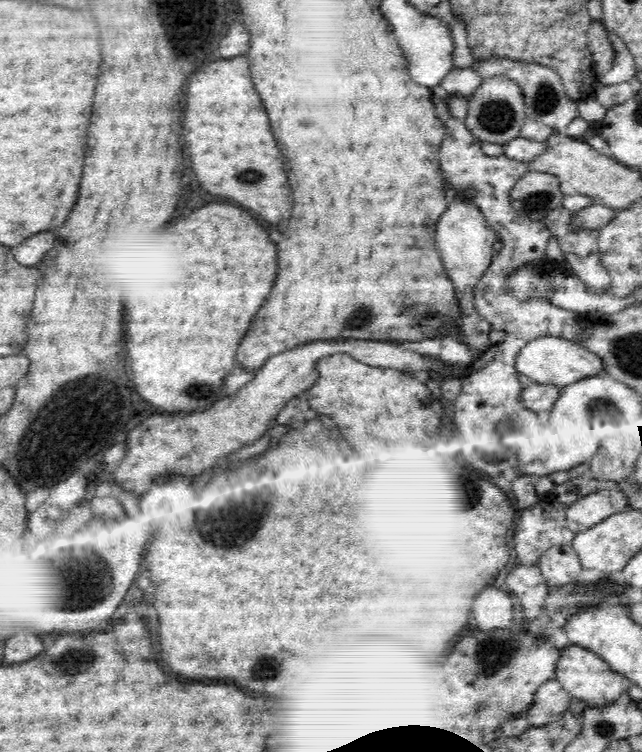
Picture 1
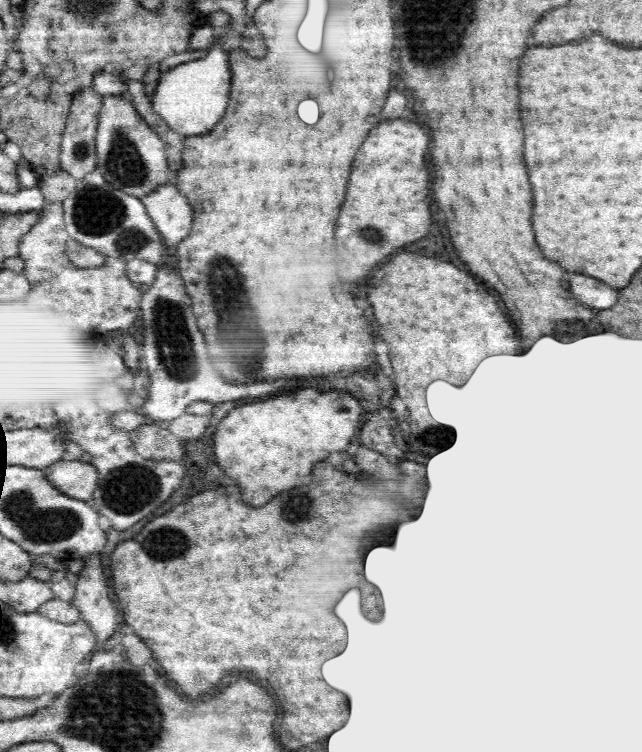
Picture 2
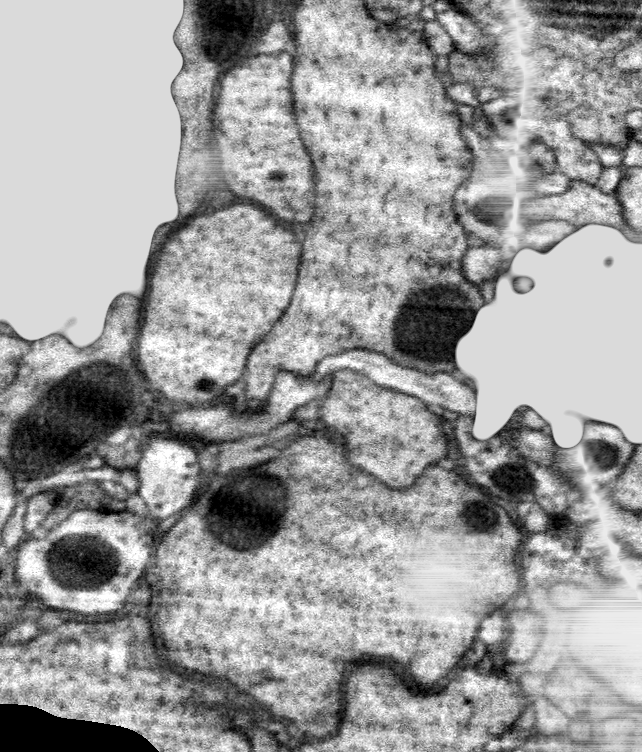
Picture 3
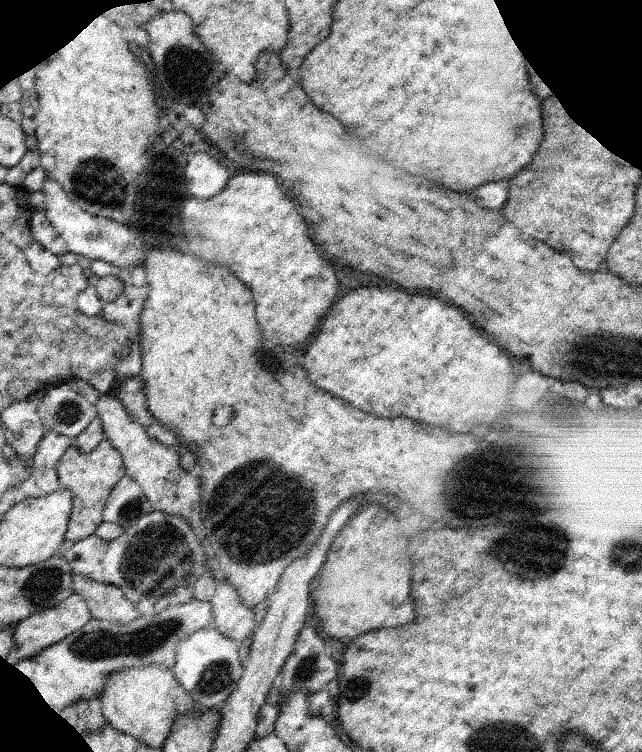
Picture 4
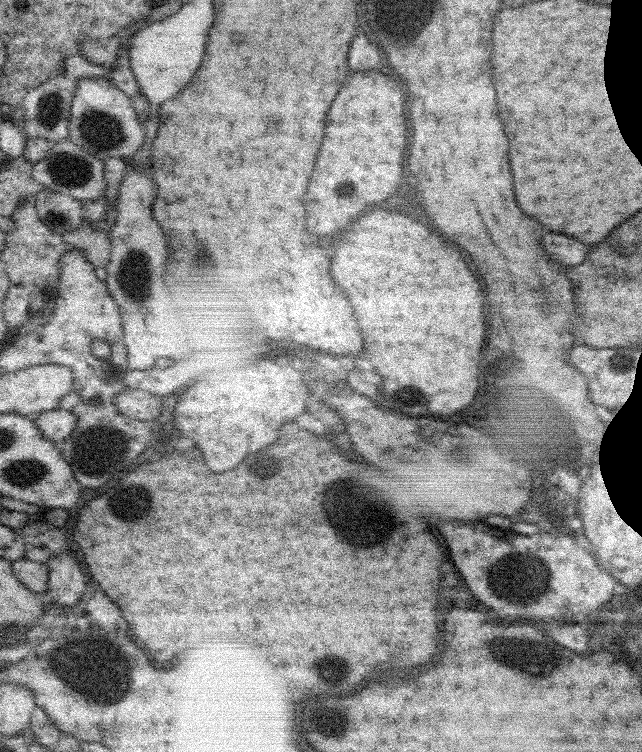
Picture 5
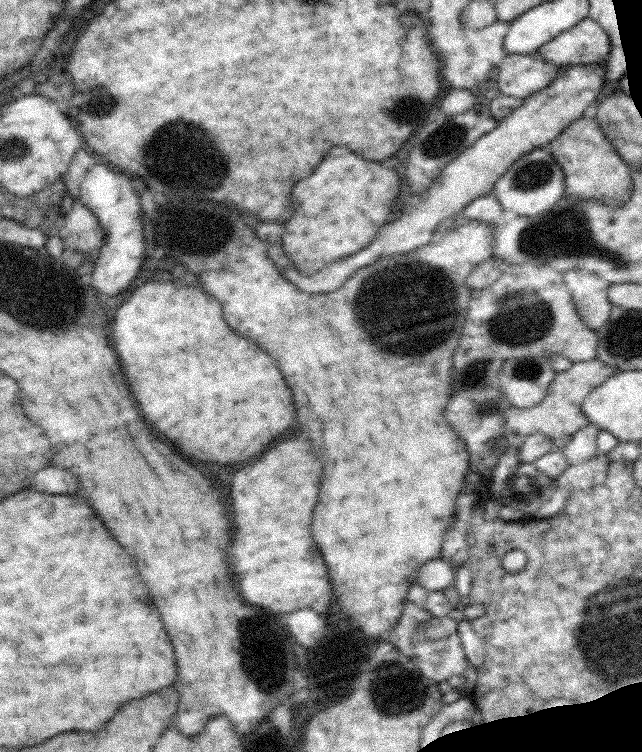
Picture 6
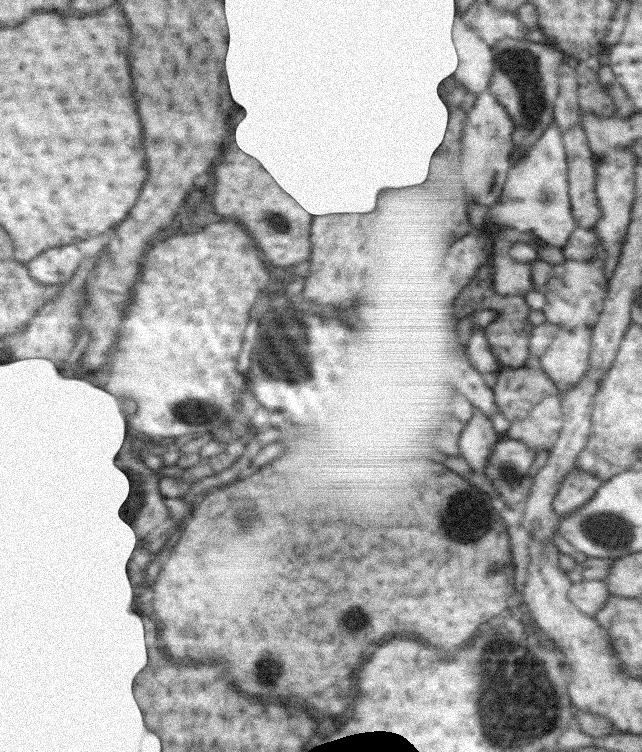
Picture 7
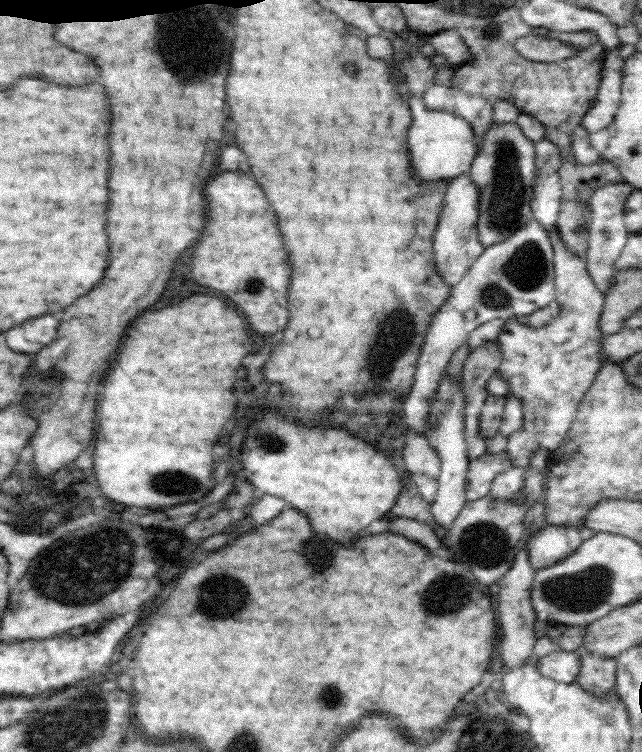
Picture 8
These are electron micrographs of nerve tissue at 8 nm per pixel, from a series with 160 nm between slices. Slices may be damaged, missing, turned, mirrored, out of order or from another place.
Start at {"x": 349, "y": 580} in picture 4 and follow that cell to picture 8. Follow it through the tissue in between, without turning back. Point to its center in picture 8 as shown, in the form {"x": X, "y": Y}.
{"x": 337, "y": 482}

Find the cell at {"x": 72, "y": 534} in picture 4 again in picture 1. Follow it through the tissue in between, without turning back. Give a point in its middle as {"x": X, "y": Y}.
{"x": 582, "y": 172}

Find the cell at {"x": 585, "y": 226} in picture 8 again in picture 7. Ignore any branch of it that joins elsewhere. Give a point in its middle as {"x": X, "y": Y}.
{"x": 602, "y": 133}

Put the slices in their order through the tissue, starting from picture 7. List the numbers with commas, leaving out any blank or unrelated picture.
7, 8, 2, 5, 1, 3, 6, 4

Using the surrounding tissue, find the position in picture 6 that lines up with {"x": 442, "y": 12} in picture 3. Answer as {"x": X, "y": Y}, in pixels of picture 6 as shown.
{"x": 480, "y": 615}

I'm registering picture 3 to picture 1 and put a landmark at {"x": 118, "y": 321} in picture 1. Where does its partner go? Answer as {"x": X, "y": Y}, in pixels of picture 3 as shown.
{"x": 132, "y": 306}

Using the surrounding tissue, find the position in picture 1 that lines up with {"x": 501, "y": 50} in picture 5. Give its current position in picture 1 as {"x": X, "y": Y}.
{"x": 91, "y": 43}

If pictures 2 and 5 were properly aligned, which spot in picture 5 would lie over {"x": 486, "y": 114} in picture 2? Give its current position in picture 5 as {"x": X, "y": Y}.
{"x": 457, "y": 67}

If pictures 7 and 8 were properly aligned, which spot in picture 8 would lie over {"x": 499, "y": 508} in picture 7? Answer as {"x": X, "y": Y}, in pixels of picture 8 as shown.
{"x": 477, "y": 576}

